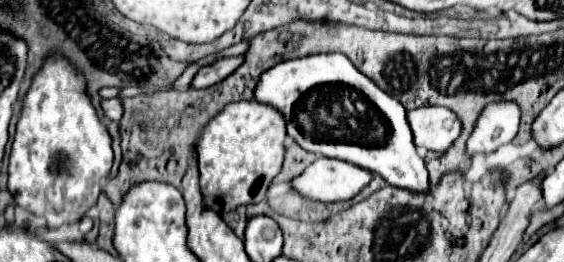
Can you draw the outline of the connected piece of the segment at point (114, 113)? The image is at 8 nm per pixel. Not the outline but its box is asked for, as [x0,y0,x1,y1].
[102,98,122,122]

